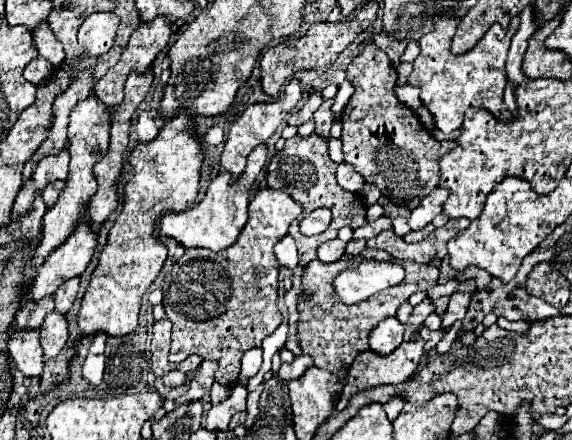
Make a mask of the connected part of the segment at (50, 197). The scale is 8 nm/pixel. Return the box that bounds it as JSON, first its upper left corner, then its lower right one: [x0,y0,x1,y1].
[43,181,65,207]

